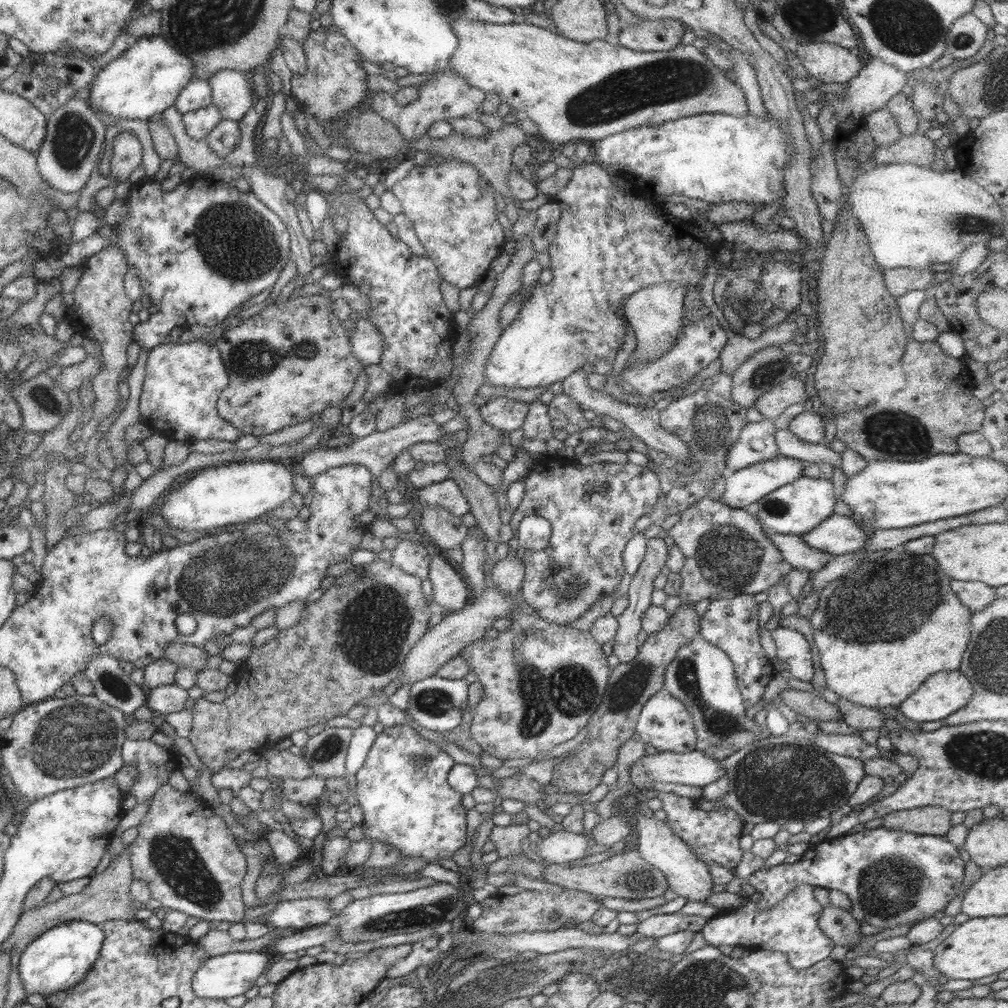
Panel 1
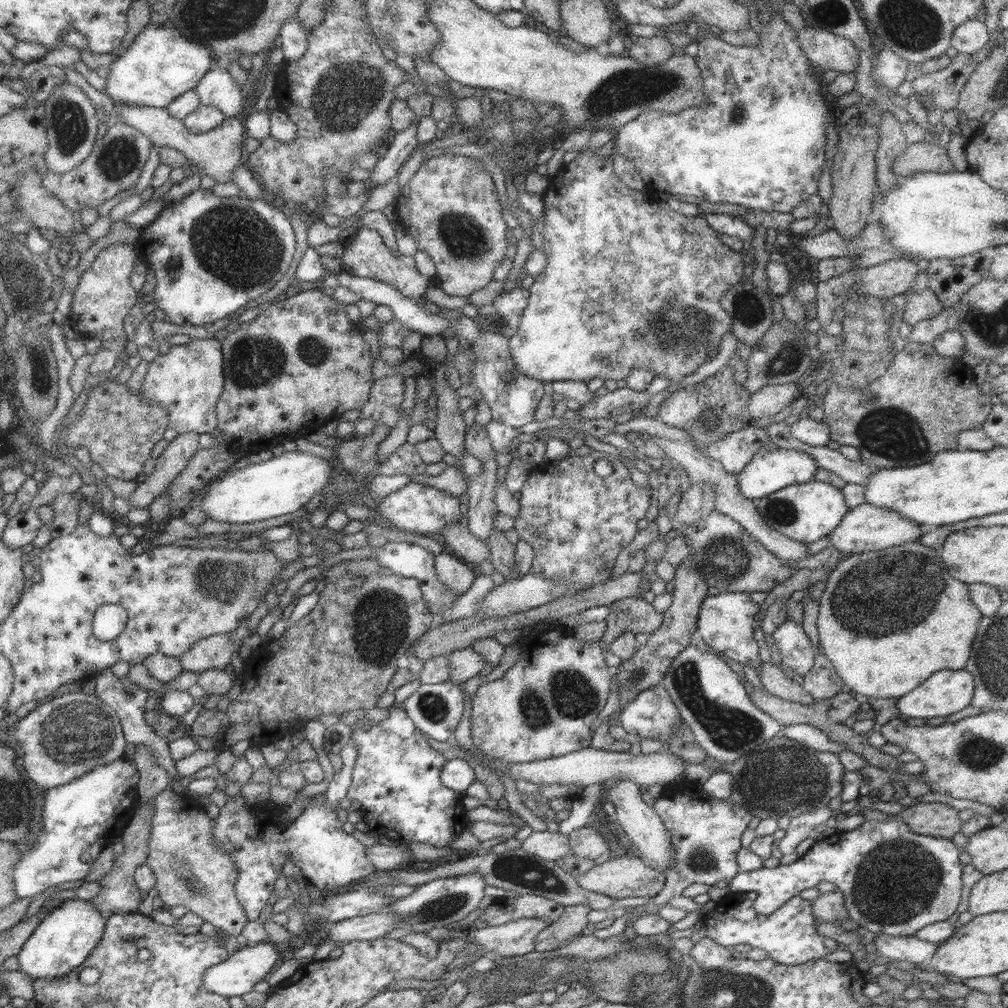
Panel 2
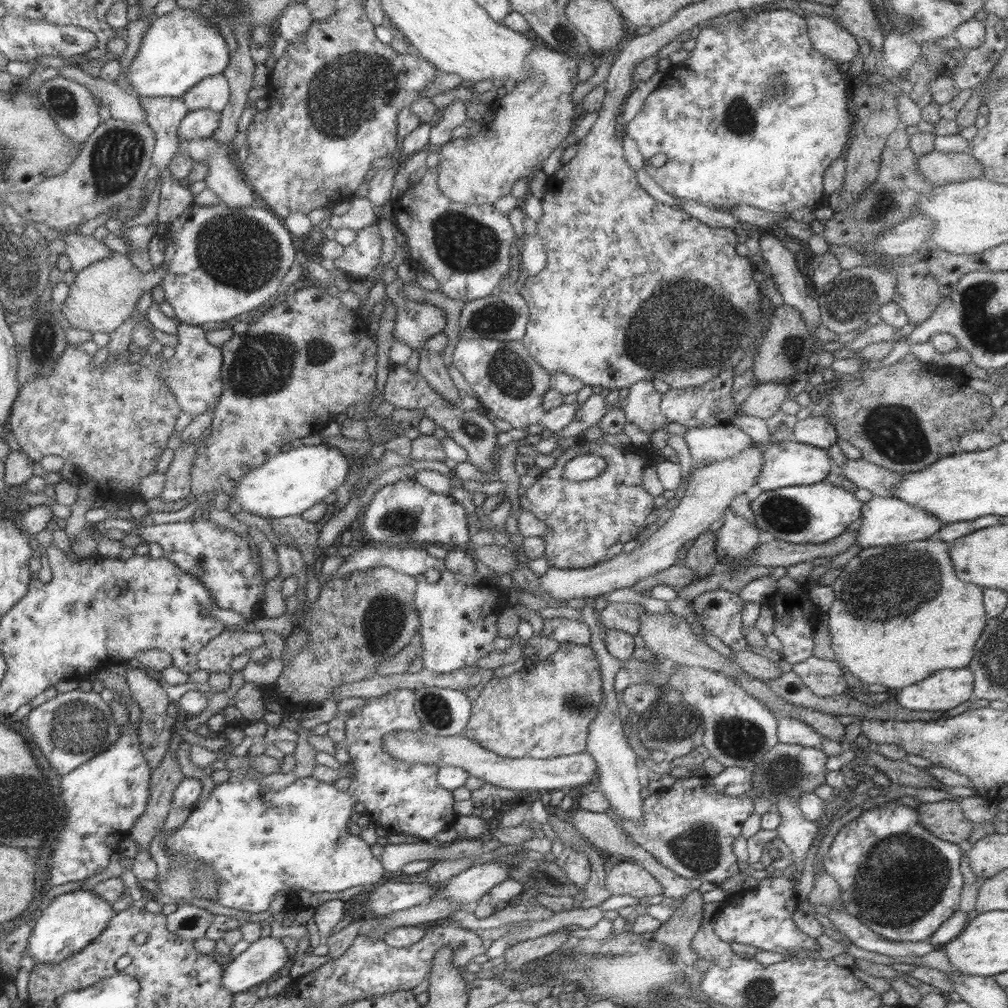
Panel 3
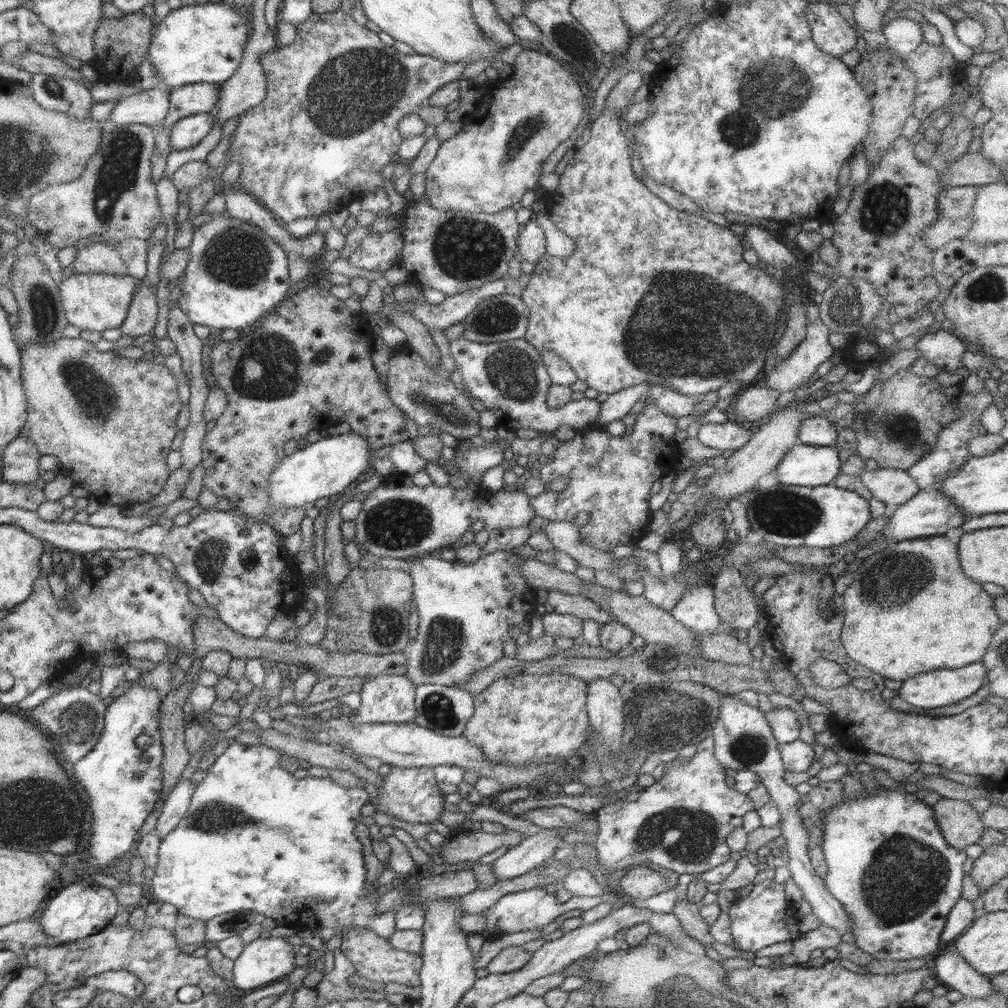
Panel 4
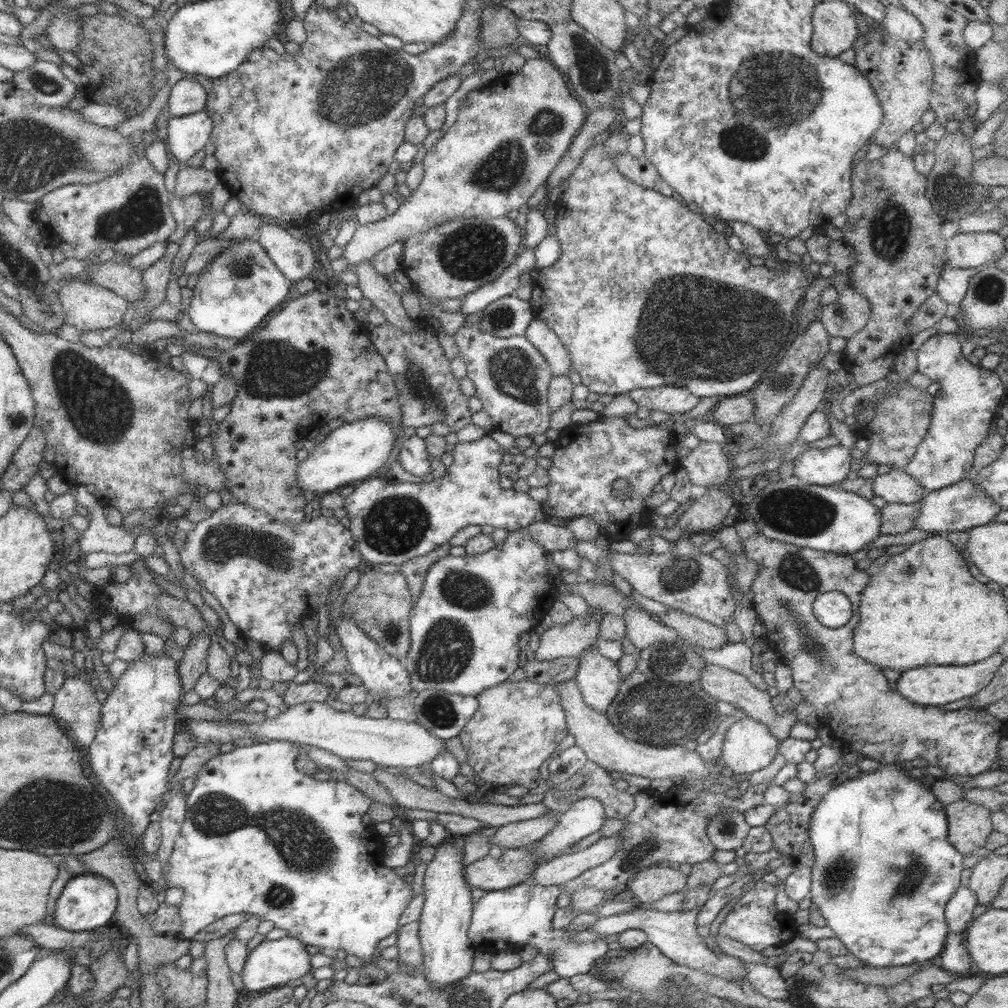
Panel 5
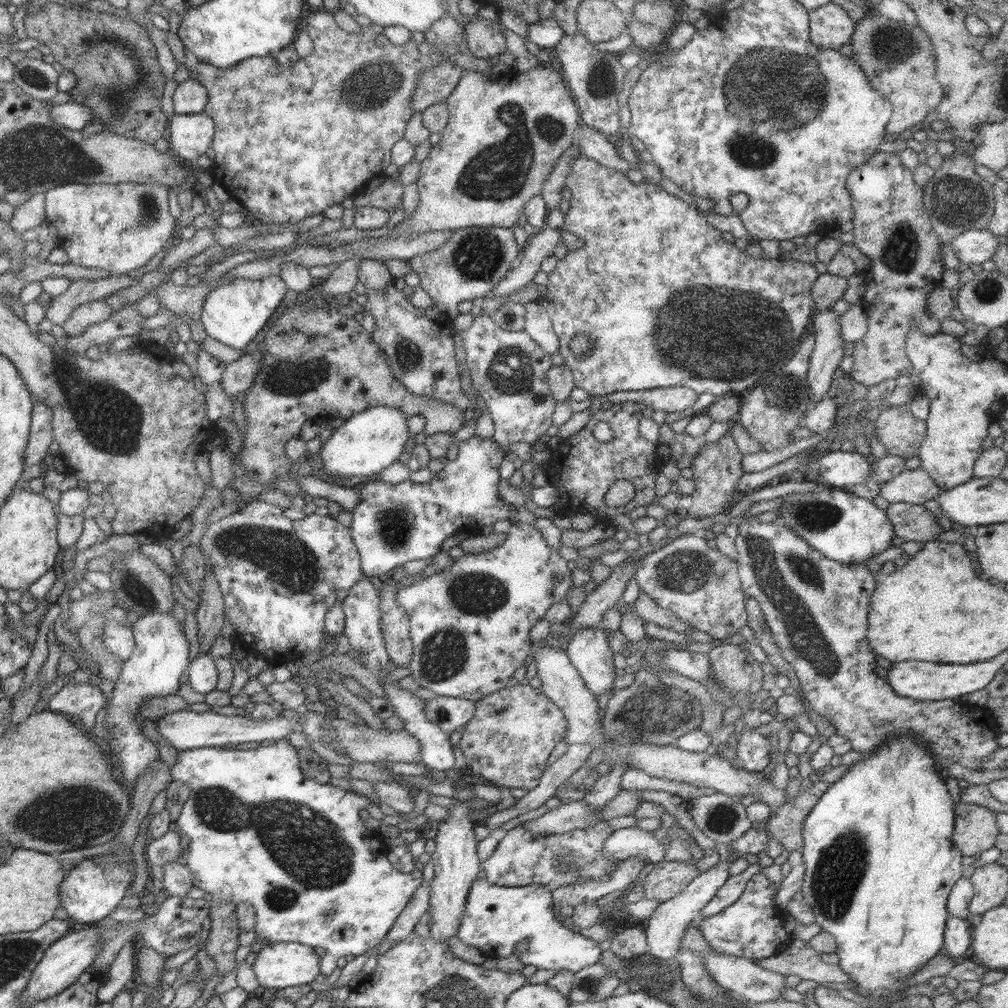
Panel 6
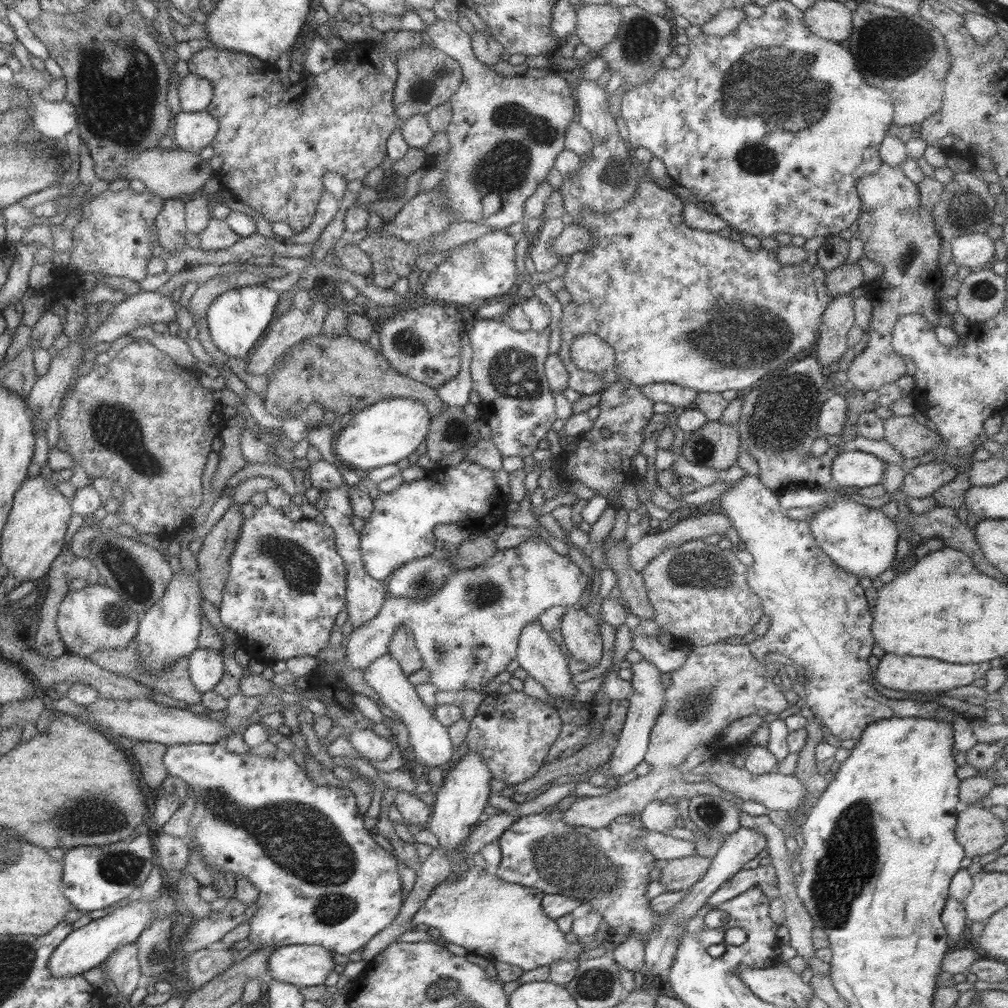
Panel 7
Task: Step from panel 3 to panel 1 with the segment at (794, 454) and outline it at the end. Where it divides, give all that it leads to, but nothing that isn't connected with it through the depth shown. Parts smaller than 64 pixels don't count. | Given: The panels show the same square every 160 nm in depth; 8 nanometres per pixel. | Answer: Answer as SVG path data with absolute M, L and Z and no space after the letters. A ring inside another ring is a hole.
M782 455L760 460L745 468L725 475L721 504L733 509L742 509L758 502L776 488L797 480L802 475L804 463Z

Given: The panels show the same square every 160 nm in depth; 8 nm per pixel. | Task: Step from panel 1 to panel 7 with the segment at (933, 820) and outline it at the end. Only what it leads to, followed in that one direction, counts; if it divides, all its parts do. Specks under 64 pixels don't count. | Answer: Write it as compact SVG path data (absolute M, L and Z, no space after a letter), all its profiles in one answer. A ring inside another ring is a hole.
M967 804L956 814L954 837L968 859L997 851L1005 843L1006 833L1003 821L987 808Z

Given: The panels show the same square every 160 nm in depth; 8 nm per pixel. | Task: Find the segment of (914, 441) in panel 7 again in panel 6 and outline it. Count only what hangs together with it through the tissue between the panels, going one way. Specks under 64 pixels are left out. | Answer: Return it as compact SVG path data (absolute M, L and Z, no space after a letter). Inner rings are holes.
M901 405L883 409L874 422L877 440L885 448L886 454L900 456L904 460L917 456L921 442L925 439L926 434L926 422L913 417L907 406Z

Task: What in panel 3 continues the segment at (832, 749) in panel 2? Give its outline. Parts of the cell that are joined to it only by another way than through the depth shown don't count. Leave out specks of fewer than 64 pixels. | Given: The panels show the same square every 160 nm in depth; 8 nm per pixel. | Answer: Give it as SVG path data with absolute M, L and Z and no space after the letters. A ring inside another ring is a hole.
M790 716L776 717L776 737L781 744L819 748L822 737L810 726Z

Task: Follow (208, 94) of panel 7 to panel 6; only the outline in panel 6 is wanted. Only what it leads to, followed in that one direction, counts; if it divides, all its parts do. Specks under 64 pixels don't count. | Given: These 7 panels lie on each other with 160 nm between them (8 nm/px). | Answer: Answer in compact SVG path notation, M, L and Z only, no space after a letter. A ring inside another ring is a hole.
M185 79L177 84L172 94L174 114L199 114L204 112L208 101L206 88L193 79Z

